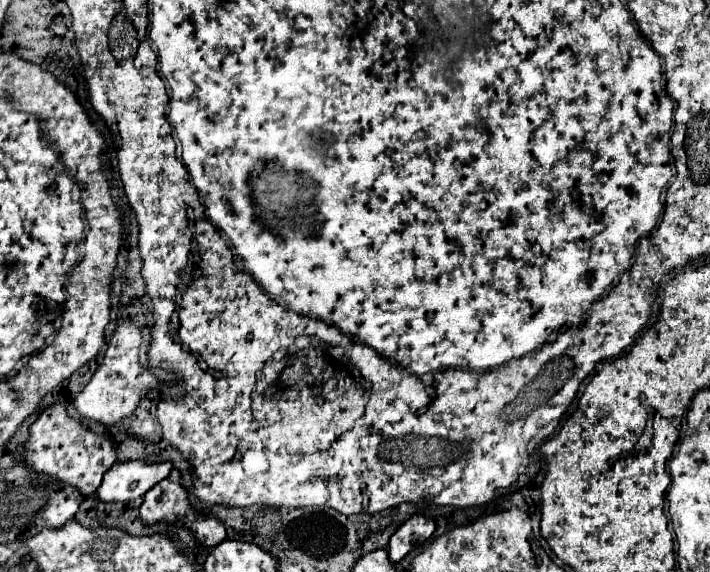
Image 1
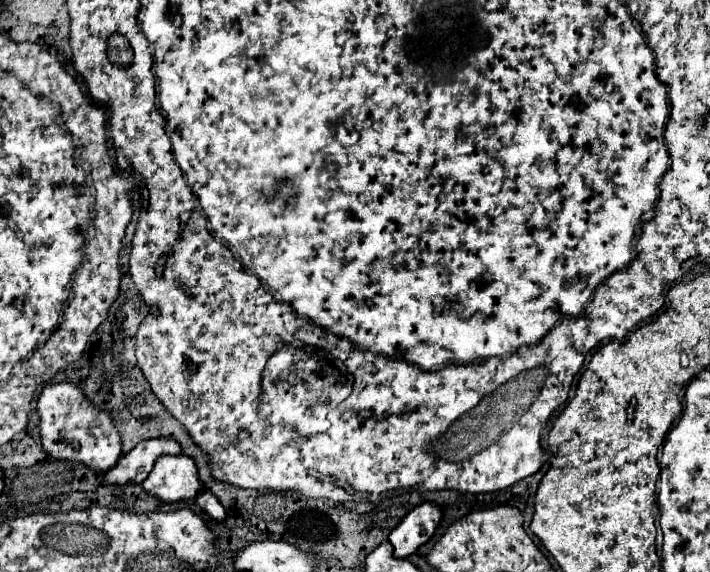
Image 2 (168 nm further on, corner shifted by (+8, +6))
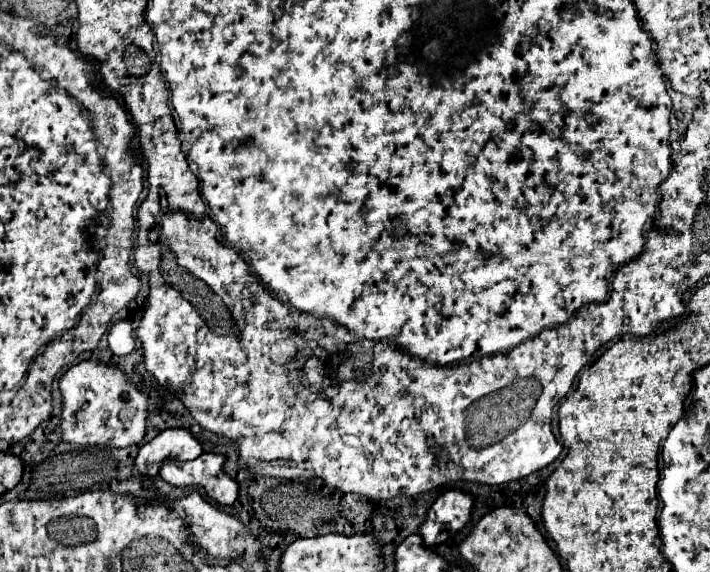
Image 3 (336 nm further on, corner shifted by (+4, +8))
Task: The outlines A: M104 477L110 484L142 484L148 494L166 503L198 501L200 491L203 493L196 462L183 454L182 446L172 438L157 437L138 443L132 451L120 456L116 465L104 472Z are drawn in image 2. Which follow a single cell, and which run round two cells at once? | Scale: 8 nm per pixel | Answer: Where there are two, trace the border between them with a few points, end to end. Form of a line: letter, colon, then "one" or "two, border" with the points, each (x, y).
A: two, border (182, 454), (162, 454), (153, 463), (151, 470), (140, 483)

